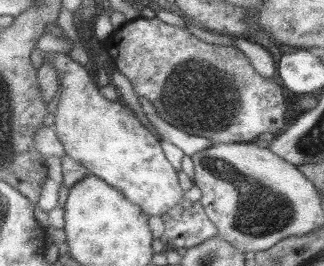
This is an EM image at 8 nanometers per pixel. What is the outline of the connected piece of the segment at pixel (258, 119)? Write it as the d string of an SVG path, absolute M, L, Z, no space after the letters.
M154 18L127 21L118 28L103 46L116 69L130 80L138 96L152 102L159 116L170 125L212 142L254 142L263 133L277 135L286 125L286 97L276 79L268 79L256 72L247 55L230 45L212 45L198 39L182 25L168 25Z

